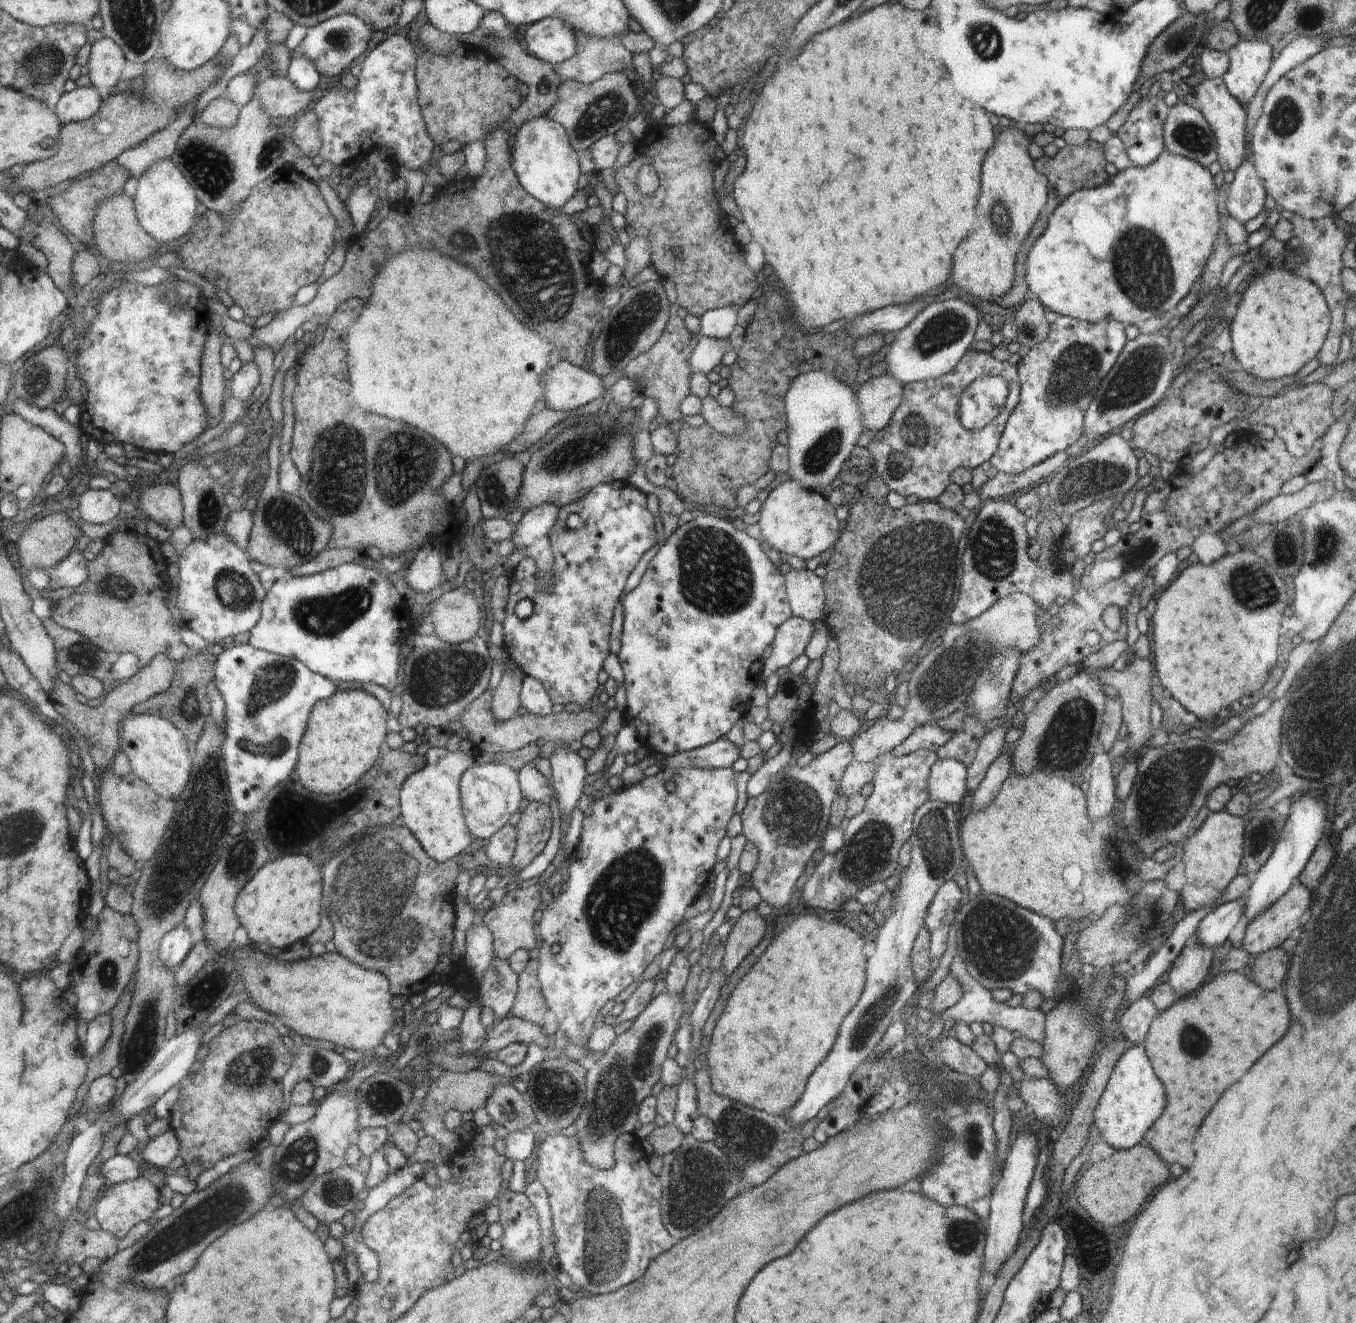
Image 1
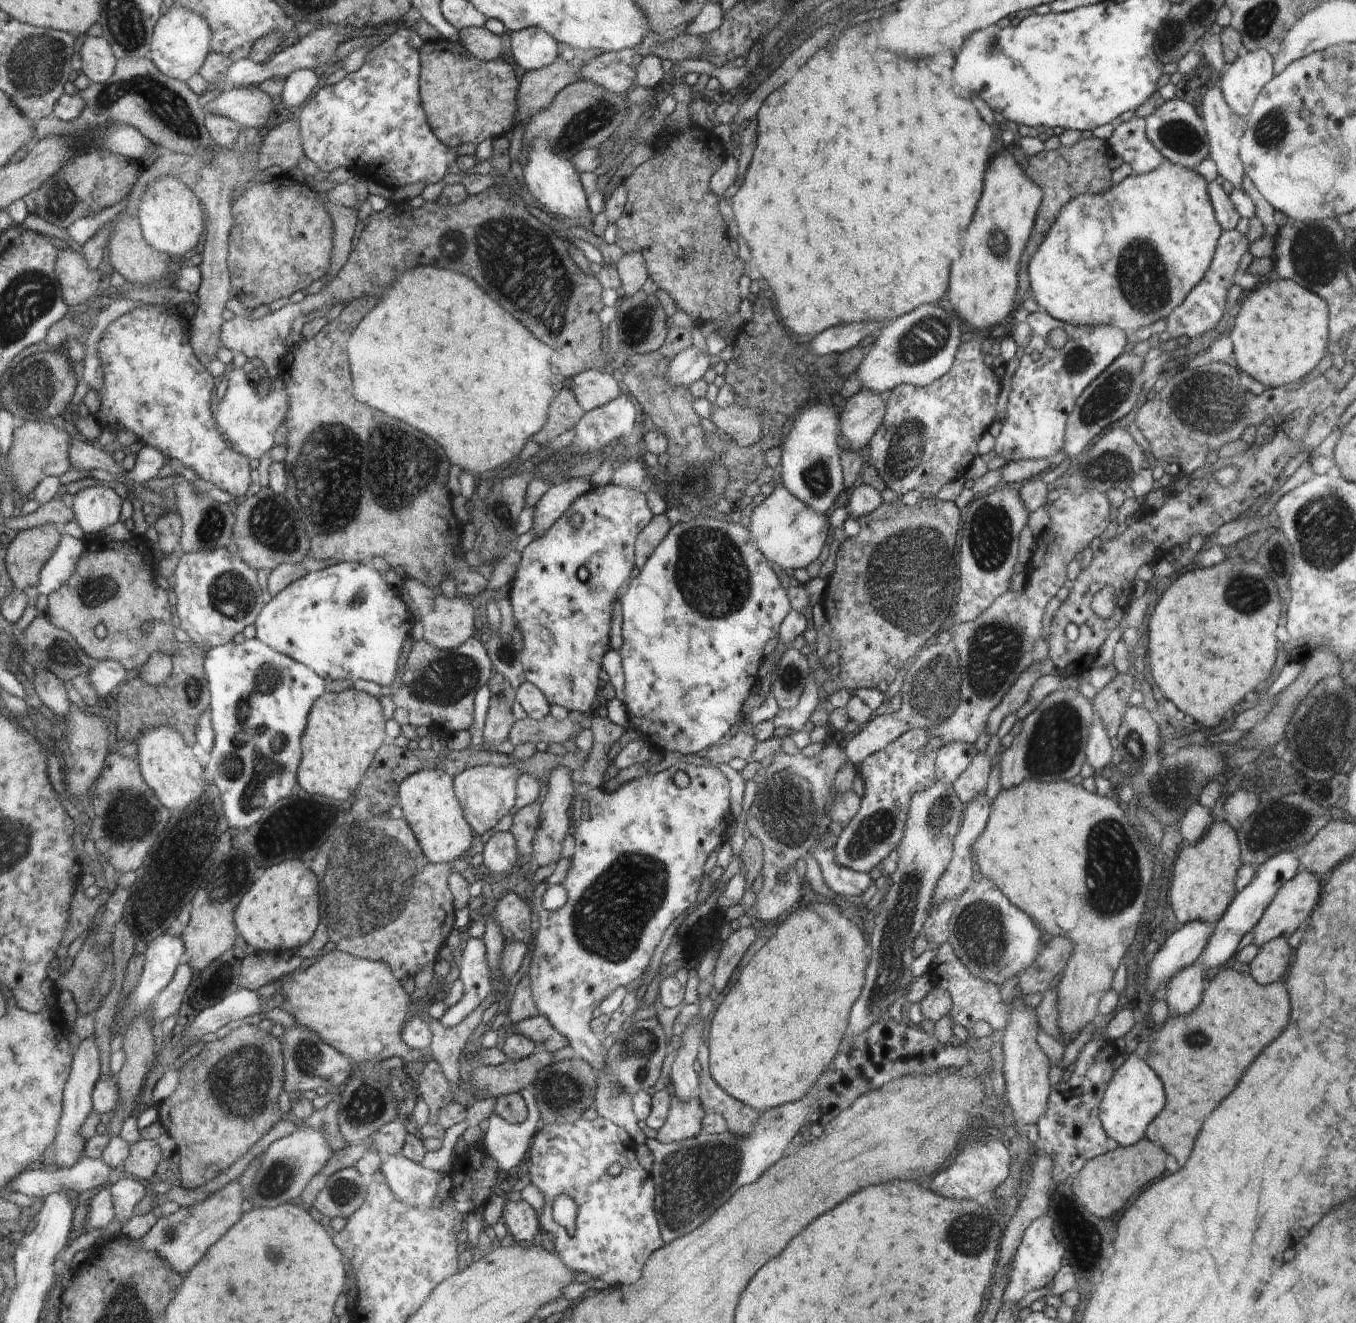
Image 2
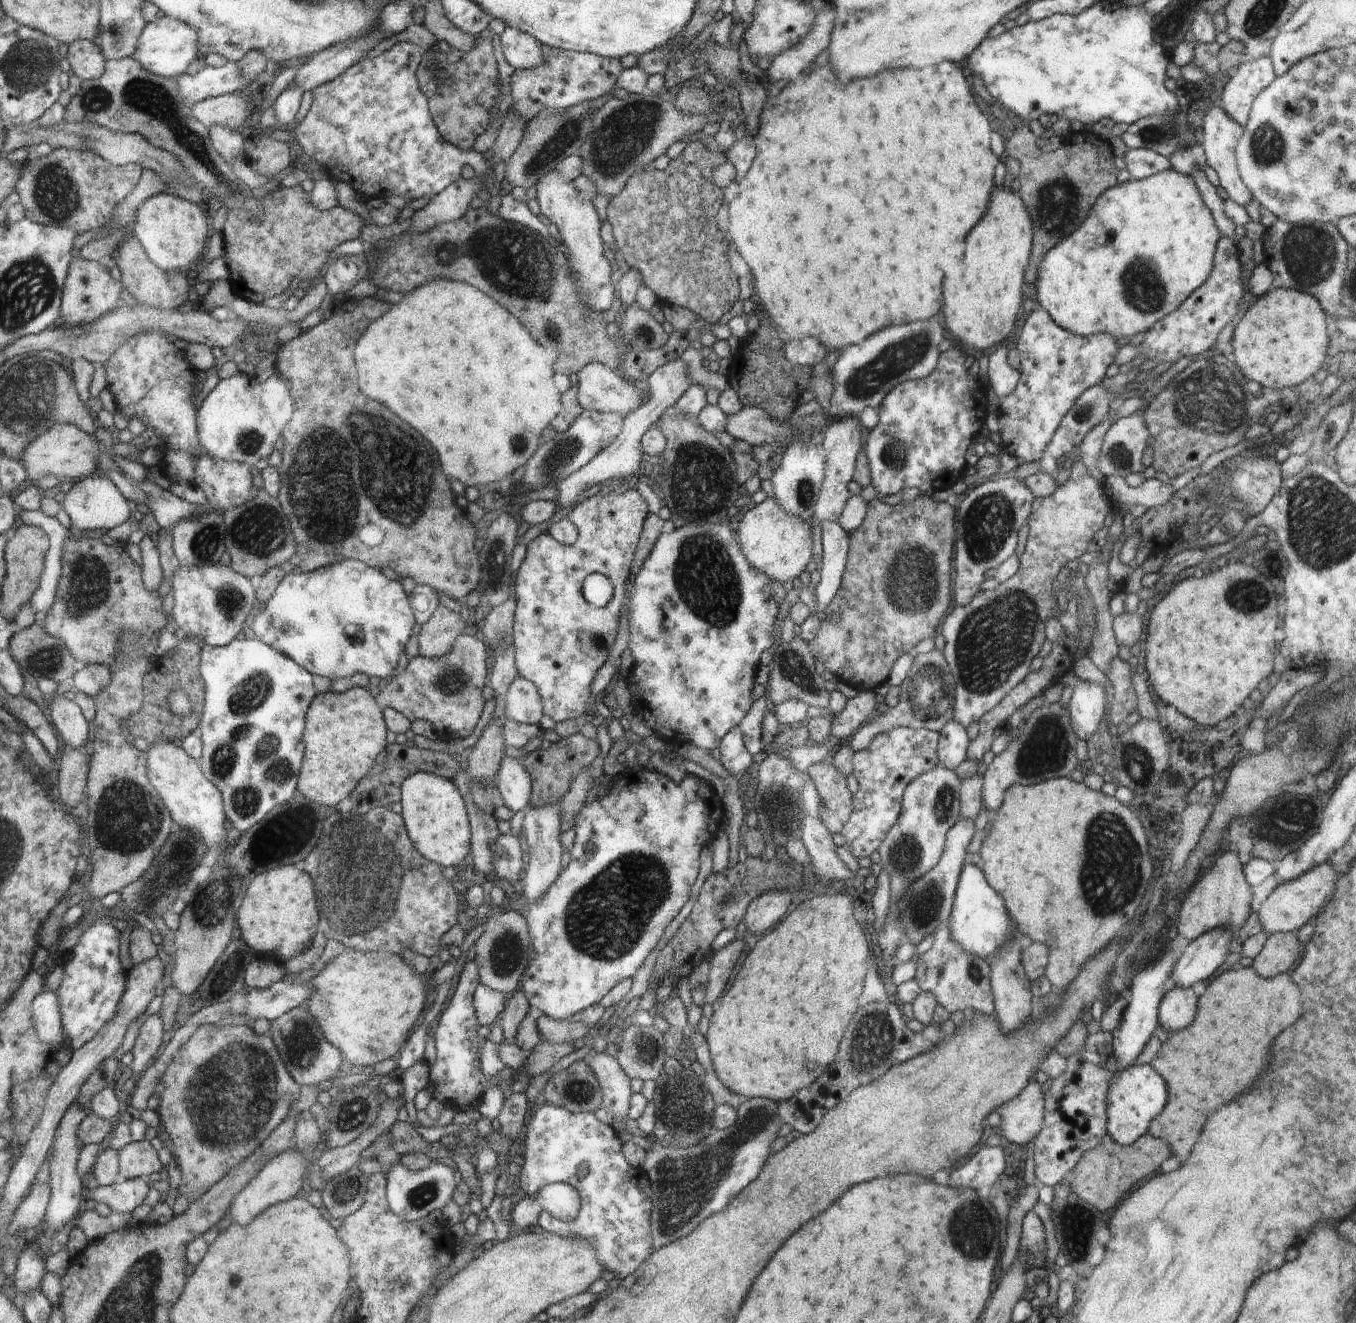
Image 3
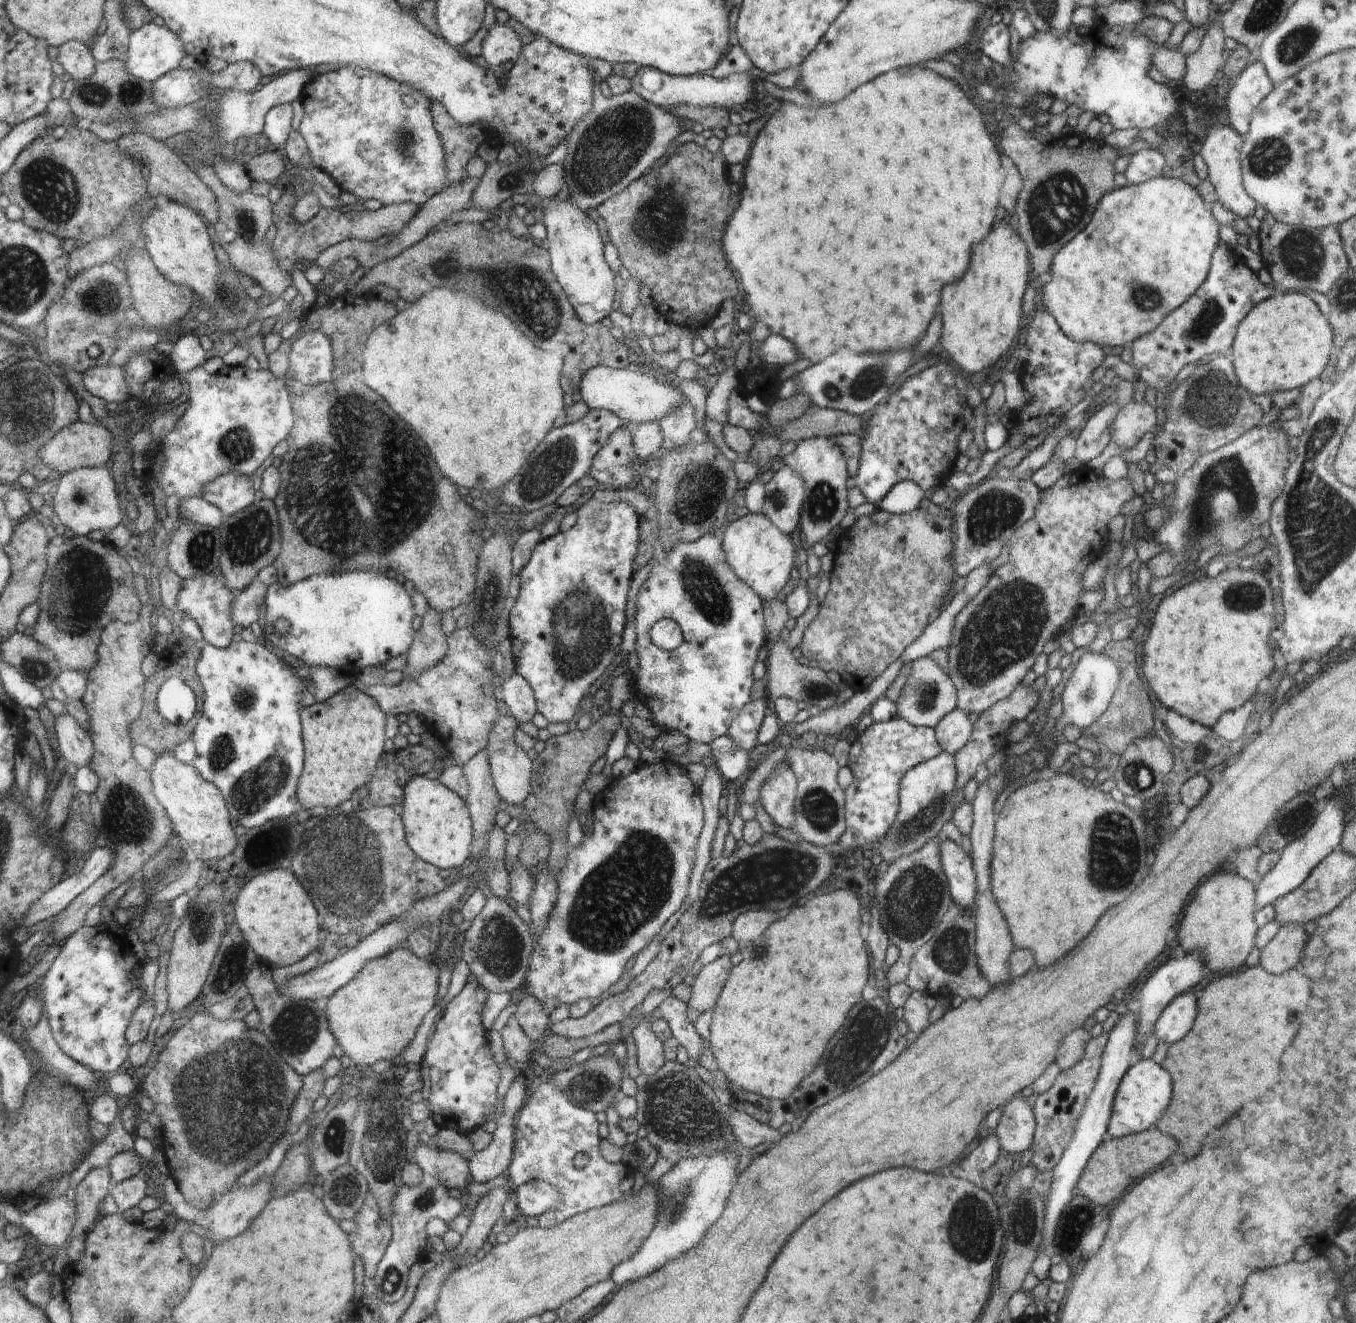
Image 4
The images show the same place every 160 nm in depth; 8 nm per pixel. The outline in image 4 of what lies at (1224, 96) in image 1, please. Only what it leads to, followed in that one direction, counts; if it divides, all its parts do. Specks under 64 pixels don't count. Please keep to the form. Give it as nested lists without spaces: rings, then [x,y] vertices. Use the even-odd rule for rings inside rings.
[[[1221,124],[1212,128],[1204,139],[1202,149],[1200,150],[1206,166],[1208,166],[1208,179],[1214,185],[1215,192],[1218,195],[1218,202],[1222,203],[1228,211],[1233,212],[1237,218],[1246,220],[1248,216],[1254,215],[1256,201],[1244,190],[1241,164],[1239,161],[1240,149],[1243,145],[1243,138],[1234,127],[1229,124]]]

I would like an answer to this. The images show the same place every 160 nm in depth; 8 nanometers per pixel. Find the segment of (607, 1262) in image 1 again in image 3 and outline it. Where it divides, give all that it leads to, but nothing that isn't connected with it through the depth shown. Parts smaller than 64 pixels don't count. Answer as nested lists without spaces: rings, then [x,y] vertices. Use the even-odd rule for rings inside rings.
[[[548,1102],[536,1108],[525,1128],[524,1165],[515,1188],[534,1197],[547,1184],[566,1183],[576,1187],[581,1198],[581,1209],[574,1220],[561,1221],[542,1212],[539,1225],[563,1237],[592,1241],[606,1269],[612,1270],[618,1278],[632,1274],[652,1252],[650,1208],[653,1192],[650,1179],[624,1156],[617,1131],[602,1123],[594,1113],[571,1113]],[[580,1164],[587,1164],[589,1168],[582,1178],[578,1176]]]

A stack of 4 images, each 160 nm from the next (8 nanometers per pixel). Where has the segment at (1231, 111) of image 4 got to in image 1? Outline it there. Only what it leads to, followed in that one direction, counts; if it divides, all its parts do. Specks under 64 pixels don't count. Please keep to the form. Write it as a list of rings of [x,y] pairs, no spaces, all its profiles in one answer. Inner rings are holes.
[[[1241,40],[1227,53],[1229,67],[1222,76],[1224,84],[1240,104],[1250,103],[1270,70],[1273,48],[1266,41]]]

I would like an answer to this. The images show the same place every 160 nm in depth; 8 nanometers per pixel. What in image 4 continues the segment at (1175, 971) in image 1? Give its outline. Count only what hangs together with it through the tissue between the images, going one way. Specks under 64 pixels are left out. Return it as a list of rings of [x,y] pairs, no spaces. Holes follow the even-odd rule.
[[[1179,994],[1162,1010],[1153,1026],[1153,1034],[1159,1041],[1172,1044],[1182,1040],[1194,1020],[1196,1020],[1196,996],[1193,994]]]

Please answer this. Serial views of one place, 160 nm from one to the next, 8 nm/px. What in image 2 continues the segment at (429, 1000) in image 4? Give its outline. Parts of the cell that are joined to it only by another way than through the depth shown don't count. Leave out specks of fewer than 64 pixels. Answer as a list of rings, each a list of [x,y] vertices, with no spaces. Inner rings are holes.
[[[336,950],[323,953],[306,970],[283,976],[278,981],[280,988],[276,994],[280,994],[283,1007],[292,1013],[296,1024],[304,1025],[318,1033],[323,1041],[338,1052],[346,1053],[355,1062],[377,1063],[393,1056],[404,1058],[406,1052],[410,1050],[400,1038],[402,1026],[406,1022],[408,994],[404,992],[397,977],[384,961],[369,961]]]

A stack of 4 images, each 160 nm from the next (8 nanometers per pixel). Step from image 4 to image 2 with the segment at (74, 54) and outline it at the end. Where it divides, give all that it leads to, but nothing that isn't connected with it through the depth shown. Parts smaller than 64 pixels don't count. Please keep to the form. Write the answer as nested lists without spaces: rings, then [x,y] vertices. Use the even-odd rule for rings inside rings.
[[[86,35],[79,53],[81,70],[91,82],[105,82],[112,76],[117,59],[104,38]]]

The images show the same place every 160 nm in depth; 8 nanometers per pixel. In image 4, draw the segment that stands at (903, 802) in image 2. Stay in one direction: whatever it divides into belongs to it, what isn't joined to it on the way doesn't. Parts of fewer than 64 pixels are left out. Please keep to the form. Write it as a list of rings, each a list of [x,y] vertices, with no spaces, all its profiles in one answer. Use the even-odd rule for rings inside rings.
[[[896,716],[890,720],[872,723],[863,734],[853,740],[847,767],[853,772],[853,781],[846,787],[846,820],[853,832],[858,852],[872,845],[888,832],[898,814],[898,784],[917,764],[933,759],[942,752],[933,725],[918,727]]]

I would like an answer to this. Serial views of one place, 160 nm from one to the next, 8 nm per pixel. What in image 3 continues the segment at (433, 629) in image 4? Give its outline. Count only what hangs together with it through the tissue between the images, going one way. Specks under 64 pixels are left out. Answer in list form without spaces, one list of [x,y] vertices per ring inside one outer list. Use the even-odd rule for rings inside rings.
[[[438,604],[431,618],[421,624],[417,635],[419,654],[431,659],[446,654],[463,634],[469,621],[470,616],[465,611],[457,613]]]

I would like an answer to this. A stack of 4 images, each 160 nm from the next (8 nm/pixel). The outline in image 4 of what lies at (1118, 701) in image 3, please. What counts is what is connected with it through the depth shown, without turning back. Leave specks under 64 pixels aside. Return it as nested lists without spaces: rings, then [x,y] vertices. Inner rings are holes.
[[[1131,638],[1123,641],[1110,641],[1106,644],[1103,655],[1114,661],[1119,668],[1119,681],[1114,696],[1110,699],[1108,708],[1098,720],[1092,723],[1082,733],[1096,735],[1098,737],[1098,747],[1103,744],[1107,746],[1110,753],[1122,754],[1123,750],[1136,738],[1142,738],[1154,733],[1153,724],[1158,712],[1152,712],[1152,702],[1146,691],[1144,682],[1138,676],[1140,666],[1136,660],[1136,643]]]

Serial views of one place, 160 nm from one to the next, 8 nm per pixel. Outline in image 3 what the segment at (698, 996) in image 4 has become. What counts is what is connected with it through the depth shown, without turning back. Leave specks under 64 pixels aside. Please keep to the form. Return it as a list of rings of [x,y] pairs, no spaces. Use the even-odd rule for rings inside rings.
[[[734,939],[712,954],[712,962],[709,968],[709,980],[707,981],[708,990],[704,1000],[705,1006],[709,1002],[718,1000],[718,996],[722,996],[732,970],[736,970],[736,962],[740,958],[744,950],[744,941],[742,939]]]

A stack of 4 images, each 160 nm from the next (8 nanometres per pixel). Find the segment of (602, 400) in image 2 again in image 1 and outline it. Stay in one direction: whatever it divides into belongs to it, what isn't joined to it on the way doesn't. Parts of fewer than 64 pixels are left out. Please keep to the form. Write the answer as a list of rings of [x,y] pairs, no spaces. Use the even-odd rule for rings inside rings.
[[[562,360],[546,373],[543,401],[548,409],[570,413],[588,406],[602,394],[602,380],[577,366]]]

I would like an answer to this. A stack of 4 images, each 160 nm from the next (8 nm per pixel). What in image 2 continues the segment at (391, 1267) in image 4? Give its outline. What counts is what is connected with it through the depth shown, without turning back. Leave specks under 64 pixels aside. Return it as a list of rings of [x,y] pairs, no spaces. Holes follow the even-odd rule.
[[[401,1153],[383,1158],[380,1170],[396,1198],[415,1207],[430,1207],[444,1177],[441,1172],[424,1168]]]

